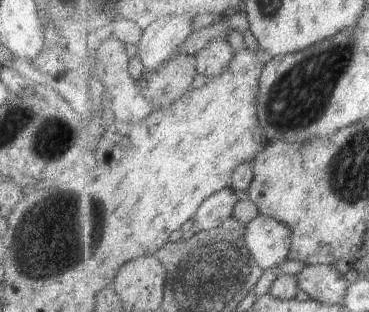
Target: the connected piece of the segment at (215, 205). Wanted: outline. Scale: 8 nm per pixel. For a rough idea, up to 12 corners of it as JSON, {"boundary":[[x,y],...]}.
{"boundary":[[229,185],[200,205],[196,231],[217,229],[234,215]]}

